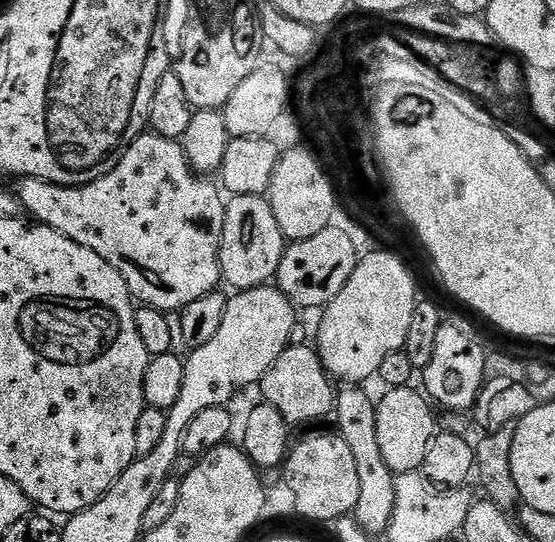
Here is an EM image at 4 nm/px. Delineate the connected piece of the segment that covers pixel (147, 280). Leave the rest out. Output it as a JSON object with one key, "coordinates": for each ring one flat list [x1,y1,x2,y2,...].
{"coordinates":[[144,132,130,145,128,152,124,152,120,164,116,164,108,176,92,180,92,184,57,186,39,178,23,178,17,183,16,193,23,211,33,221,68,236,68,240,76,240,76,244,84,244,84,248,92,248,96,256,104,256,104,260,124,276,131,295,139,303,178,312,192,304,192,300,200,300,200,296,219,289,222,282,220,244,227,199,210,181,191,166,181,141]]}

